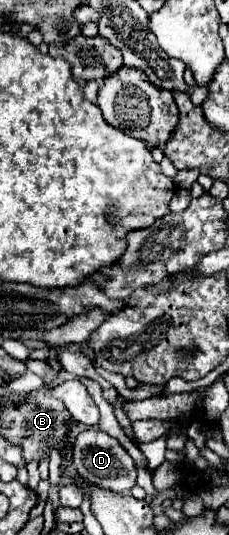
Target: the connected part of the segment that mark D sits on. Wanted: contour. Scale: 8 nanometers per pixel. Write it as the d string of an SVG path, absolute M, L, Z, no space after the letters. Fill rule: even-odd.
M99 428L83 430L77 436L77 440L73 444L73 464L75 464L75 470L77 470L77 474L81 478L85 478L87 482L91 482L91 484L95 484L99 488L117 492L117 494L129 492L137 482L137 468L135 468L133 458L119 444L119 440L115 440L113 436L105 434Z

